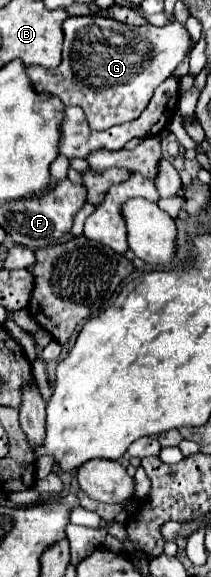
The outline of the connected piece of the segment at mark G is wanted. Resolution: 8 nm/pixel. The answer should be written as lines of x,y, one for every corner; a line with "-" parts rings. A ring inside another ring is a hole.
70,16
64,20
62,32
64,32
64,48
62,48
60,66
54,70
28,66
26,74
36,92
58,96
64,106
80,106
84,110
88,126
96,132
108,130
110,126
116,126
116,124
136,120
138,114
150,102
154,90
174,72
174,68
184,60
190,48
188,30
178,22
158,28
150,24
130,26
104,16

